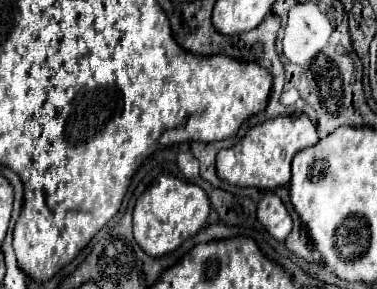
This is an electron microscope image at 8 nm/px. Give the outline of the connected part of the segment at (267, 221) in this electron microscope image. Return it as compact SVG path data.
M266 193L258 203L258 221L276 241L284 241L292 231L292 217L274 193Z

